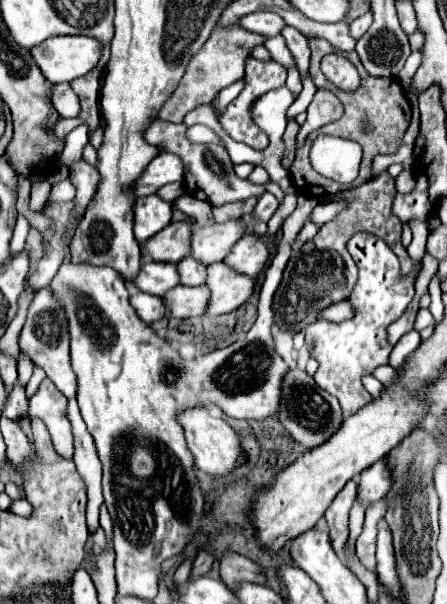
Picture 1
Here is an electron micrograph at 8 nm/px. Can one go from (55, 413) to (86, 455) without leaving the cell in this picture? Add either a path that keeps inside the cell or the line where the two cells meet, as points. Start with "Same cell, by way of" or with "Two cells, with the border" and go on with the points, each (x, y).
Two cells, with the border (68, 399), (68, 408), (66, 409), (66, 415), (69, 419), (69, 422), (71, 423), (74, 438), (74, 454), (72, 459)

